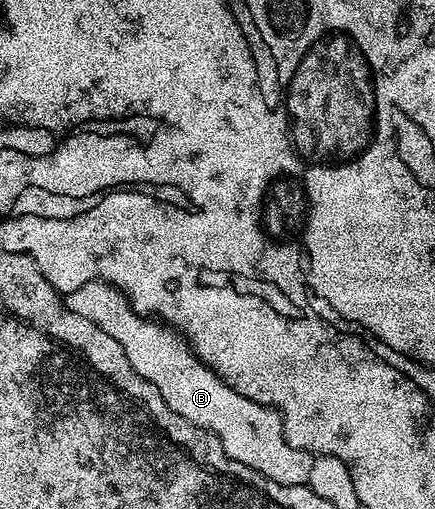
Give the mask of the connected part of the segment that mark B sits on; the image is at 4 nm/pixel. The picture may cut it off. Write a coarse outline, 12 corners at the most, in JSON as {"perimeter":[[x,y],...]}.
{"perimeter":[[102,279],[70,313],[122,345],[163,403],[283,487],[314,456],[222,381],[179,331]]}

